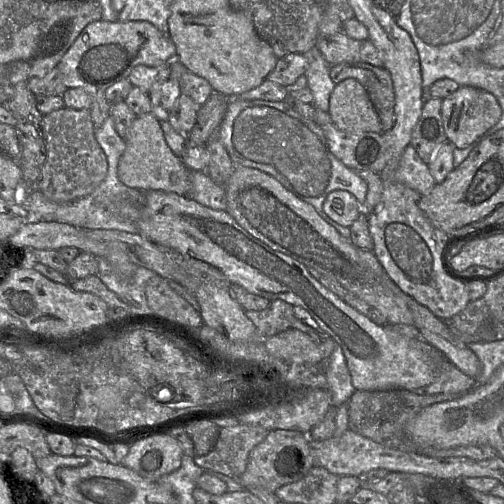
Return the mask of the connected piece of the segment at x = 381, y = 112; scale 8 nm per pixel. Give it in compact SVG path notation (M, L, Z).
M367 63L346 64L333 78L335 84L353 78L365 88L382 125L383 132L390 130L395 123L395 93L389 71Z

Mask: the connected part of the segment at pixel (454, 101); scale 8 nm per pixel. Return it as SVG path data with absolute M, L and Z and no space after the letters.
M463 85L442 100L441 114L447 141L454 148L463 149L493 127L499 121L502 110L493 94L473 86Z

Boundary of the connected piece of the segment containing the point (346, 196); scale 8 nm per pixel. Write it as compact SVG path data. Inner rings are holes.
M344 190L330 192L323 203L324 213L344 227L350 227L362 213L362 210L363 207L356 197Z

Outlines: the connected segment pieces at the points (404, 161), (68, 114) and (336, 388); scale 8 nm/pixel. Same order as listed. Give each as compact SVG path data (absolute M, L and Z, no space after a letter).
M409 144L403 151L394 178L420 195L428 194L436 182L429 170L429 166L418 155L415 148Z
M63 107L42 117L47 158L35 188L52 202L66 203L92 193L105 179L107 157L95 139L90 109Z
M338 345L327 359L325 372L327 379L327 390L332 398L332 405L339 407L347 403L354 394L351 375L347 367L346 359L341 347Z

